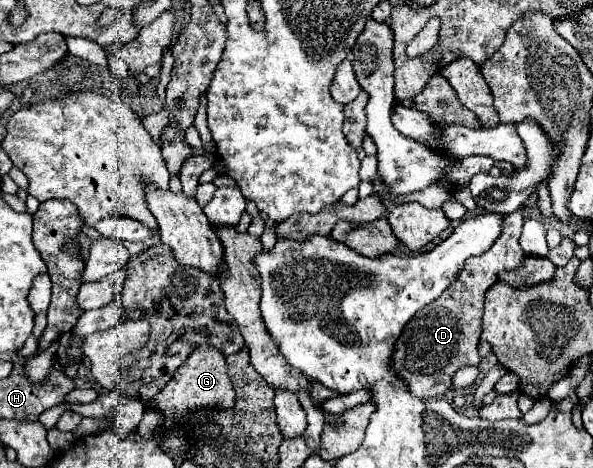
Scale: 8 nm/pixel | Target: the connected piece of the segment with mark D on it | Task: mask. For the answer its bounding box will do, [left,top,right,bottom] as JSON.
[391,207,523,399]

